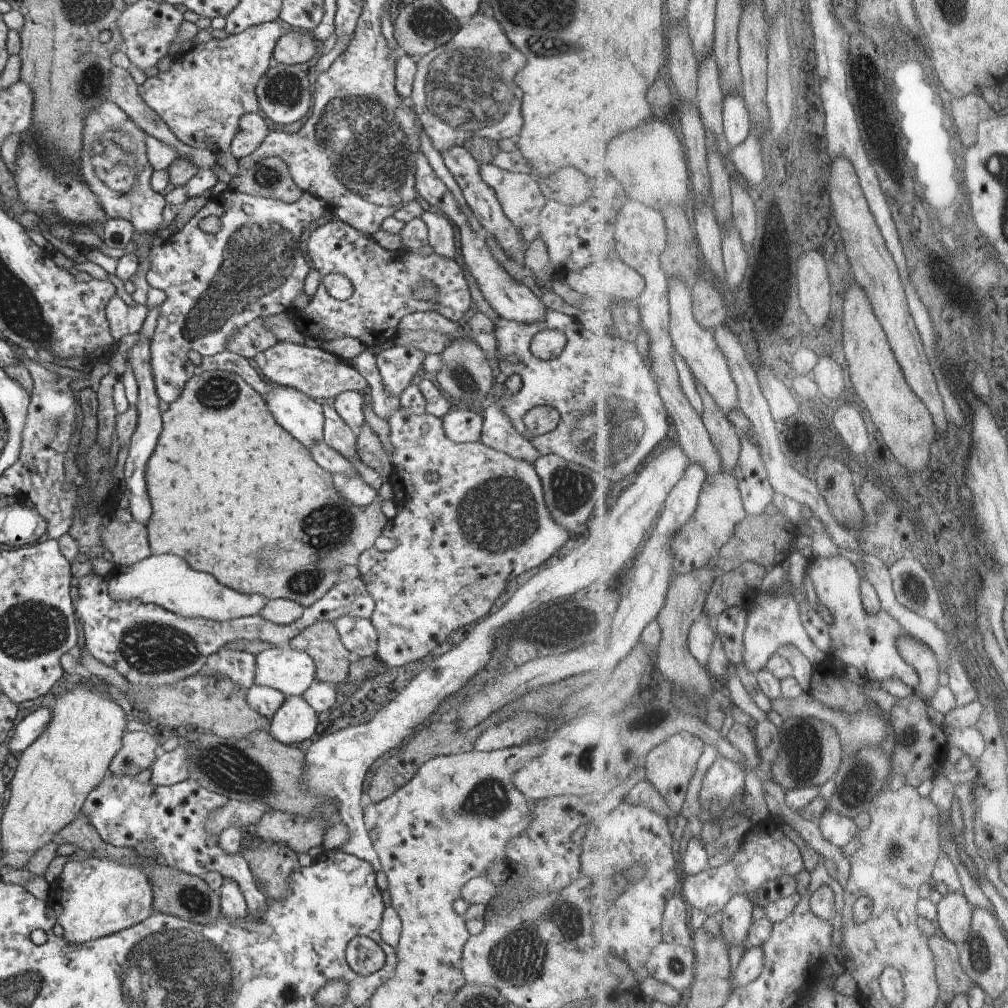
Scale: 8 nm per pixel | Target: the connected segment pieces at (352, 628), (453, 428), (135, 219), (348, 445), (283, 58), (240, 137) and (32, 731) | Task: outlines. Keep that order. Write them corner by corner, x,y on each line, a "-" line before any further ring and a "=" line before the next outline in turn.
343,616
334,625
344,646
352,653
353,657
376,656
378,637
370,619
=
469,409
448,411
443,417
445,435
457,443
480,441
483,429
483,418
=
104,100
102,104
92,110
85,118
85,130
82,135
80,163
76,166
94,194
98,196
106,214
112,219
126,219
137,235
152,236
162,224
162,209
165,196
157,193
150,184
155,168
147,157
145,140
147,134
112,100
=
322,402
325,423
323,426
323,441
338,451
343,457
357,458
358,454
355,446
357,445
357,435
334,410
333,405
=
302,30
285,32
273,50
274,62
304,67
305,62
308,62
316,52
320,52
320,44
312,37
=
258,113
244,115
231,142
230,150
236,160
251,155
268,136
268,124
=
40,707
23,718
16,726
15,735
9,741
9,750
18,756
26,750
46,730
47,724
51,724
53,710
49,707

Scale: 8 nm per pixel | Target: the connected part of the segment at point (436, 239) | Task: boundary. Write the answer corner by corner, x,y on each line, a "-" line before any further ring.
427,207
420,217
427,226
427,239
429,245
434,248
434,253
445,259
454,259
456,236
448,219
442,213
427,210

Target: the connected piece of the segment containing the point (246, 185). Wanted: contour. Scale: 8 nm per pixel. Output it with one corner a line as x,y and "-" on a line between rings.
278,157
256,161
229,183
228,190
255,197
270,197
293,203
303,190
294,182
285,162

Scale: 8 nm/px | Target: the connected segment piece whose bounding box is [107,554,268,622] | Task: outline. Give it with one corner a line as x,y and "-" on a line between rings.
150,555
130,567
116,567
109,575
108,595
114,600
140,600
154,603
175,615
209,621
229,621
260,615
267,599
258,593
247,595
220,584
210,573
194,570
176,555

